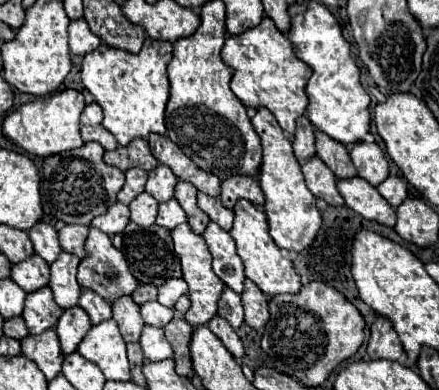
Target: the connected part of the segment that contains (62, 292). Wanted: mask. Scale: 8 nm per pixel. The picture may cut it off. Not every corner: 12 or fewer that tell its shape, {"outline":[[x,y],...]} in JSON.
{"outline":[[61,252],[49,288],[61,308],[77,306],[79,258]]}

